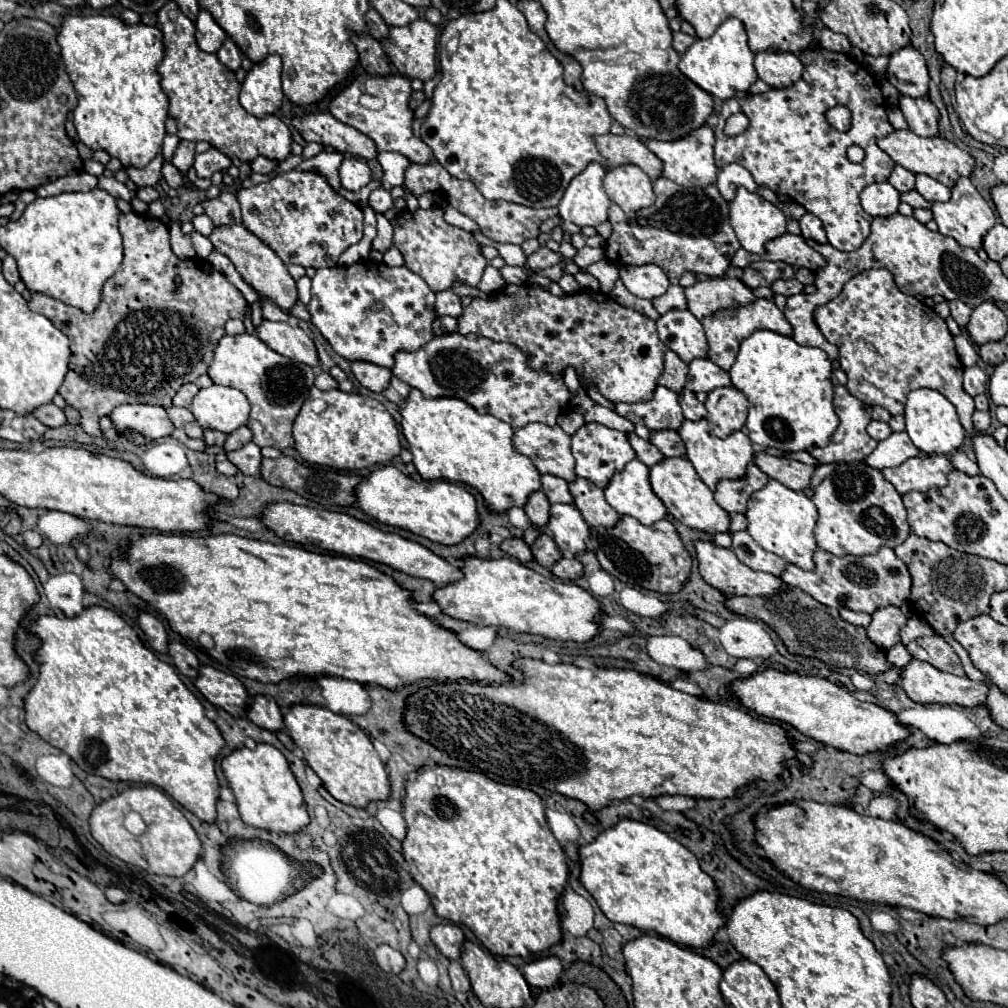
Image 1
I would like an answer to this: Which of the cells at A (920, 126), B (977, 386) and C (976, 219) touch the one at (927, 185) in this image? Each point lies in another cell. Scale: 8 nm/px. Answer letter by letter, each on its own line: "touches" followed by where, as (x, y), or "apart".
A: apart
B: apart
C: touches (946, 200)

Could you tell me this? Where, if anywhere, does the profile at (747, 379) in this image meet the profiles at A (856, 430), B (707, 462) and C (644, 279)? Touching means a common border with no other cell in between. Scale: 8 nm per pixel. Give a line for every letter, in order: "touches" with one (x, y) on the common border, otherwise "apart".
A: touches (837, 425)
B: touches (749, 439)
C: apart

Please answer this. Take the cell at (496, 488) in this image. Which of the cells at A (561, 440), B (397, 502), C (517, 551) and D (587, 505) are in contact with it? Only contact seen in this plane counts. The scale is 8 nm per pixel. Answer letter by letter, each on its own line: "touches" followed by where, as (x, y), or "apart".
A: touches (524, 454)
B: touches (441, 479)
C: apart
D: apart

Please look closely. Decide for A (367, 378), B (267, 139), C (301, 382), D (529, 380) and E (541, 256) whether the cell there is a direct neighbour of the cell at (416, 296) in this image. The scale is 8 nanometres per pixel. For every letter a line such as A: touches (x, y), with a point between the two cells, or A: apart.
A: touches (371, 362)
B: apart
C: apart
D: touches (410, 351)
E: apart

